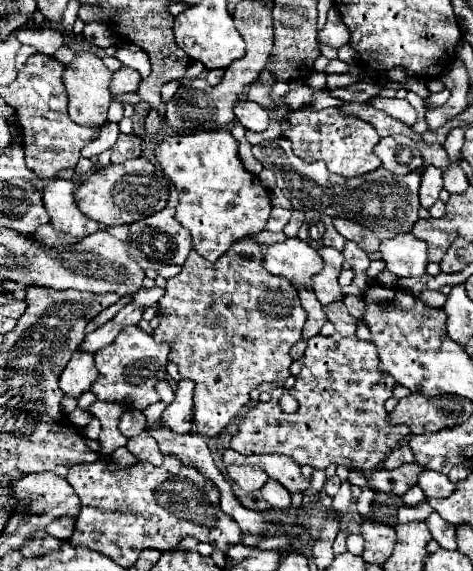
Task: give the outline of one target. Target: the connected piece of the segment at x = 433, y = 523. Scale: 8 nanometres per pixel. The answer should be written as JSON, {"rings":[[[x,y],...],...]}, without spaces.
{"rings":[[[431,512],[431,516],[425,520],[427,528],[431,530],[433,538],[439,542],[439,546],[447,548],[447,550],[455,550],[457,542],[455,542],[455,526],[445,522],[437,512]]]}

